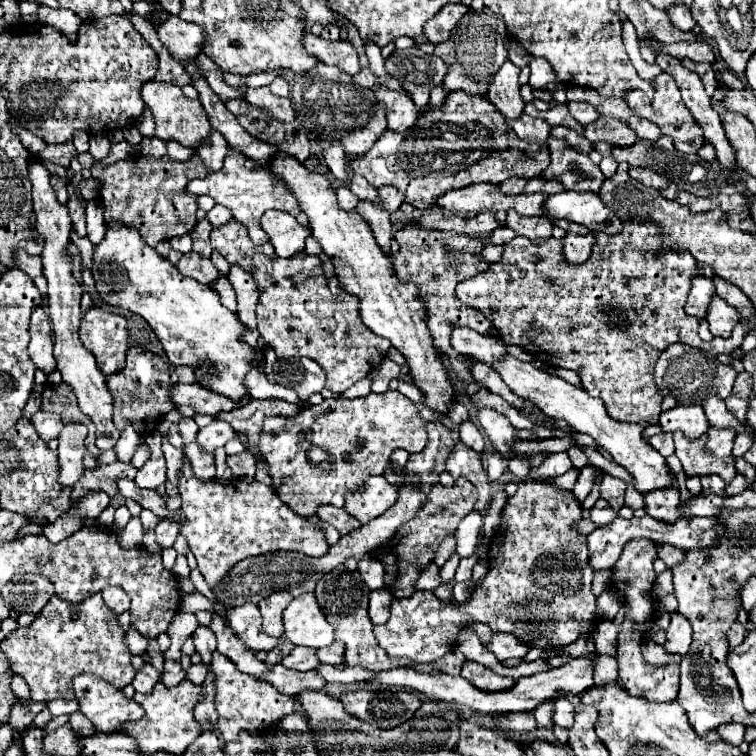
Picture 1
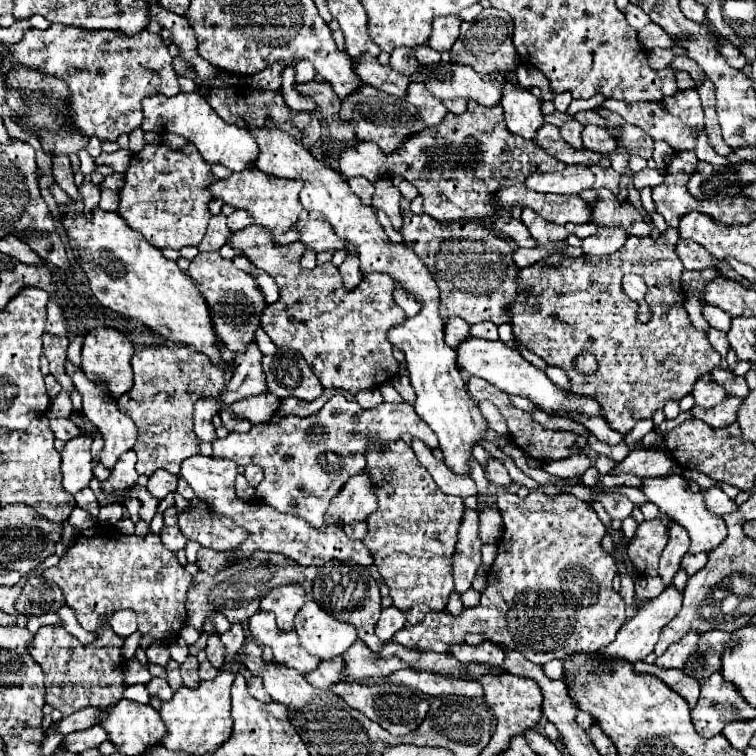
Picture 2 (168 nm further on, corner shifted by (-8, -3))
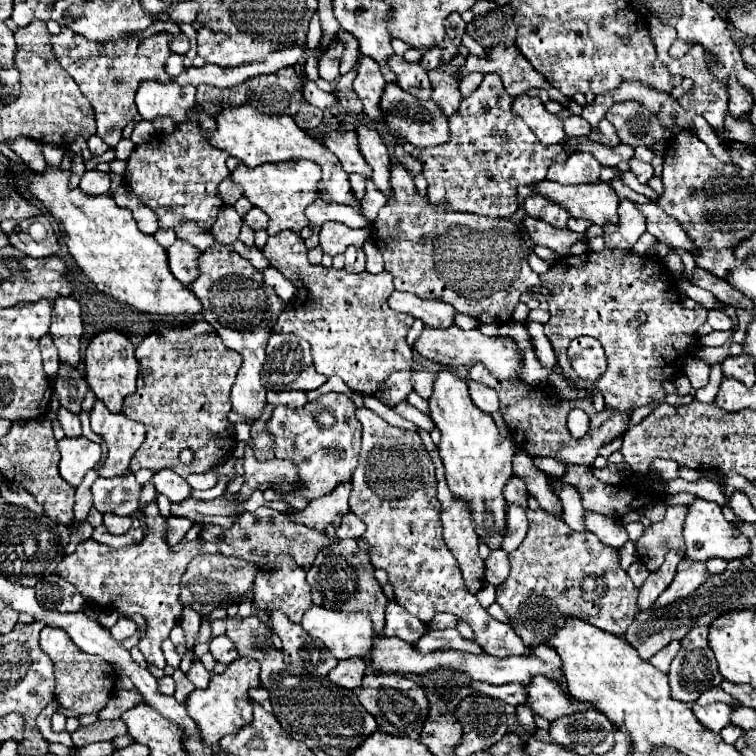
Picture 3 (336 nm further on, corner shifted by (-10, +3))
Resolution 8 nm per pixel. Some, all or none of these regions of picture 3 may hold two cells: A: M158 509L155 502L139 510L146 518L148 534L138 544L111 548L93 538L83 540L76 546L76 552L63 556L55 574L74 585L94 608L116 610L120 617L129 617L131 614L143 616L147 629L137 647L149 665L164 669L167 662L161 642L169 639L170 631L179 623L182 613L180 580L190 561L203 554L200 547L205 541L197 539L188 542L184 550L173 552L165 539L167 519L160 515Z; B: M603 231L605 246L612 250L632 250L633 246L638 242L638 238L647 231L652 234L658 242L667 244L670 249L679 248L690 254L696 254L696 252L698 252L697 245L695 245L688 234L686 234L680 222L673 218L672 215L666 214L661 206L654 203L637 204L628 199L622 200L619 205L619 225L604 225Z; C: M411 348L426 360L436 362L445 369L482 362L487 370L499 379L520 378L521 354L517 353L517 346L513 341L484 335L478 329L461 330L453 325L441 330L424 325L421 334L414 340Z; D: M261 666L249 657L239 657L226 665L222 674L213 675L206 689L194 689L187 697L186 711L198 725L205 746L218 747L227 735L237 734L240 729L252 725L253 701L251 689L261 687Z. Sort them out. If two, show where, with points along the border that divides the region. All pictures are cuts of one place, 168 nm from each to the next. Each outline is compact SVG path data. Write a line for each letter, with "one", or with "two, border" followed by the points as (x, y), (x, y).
A: one
B: two, border (637, 204), (636, 206), (645, 218), (647, 230)
C: one
D: one

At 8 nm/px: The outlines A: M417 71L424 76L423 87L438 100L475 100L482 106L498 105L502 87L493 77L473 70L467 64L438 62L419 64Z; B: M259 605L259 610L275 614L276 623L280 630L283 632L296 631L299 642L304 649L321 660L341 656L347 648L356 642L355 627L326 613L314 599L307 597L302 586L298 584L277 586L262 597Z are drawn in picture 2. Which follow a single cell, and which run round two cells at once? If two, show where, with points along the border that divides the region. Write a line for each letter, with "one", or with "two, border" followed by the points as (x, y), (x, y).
A: one
B: two, border (308, 598), (295, 613), (293, 629)

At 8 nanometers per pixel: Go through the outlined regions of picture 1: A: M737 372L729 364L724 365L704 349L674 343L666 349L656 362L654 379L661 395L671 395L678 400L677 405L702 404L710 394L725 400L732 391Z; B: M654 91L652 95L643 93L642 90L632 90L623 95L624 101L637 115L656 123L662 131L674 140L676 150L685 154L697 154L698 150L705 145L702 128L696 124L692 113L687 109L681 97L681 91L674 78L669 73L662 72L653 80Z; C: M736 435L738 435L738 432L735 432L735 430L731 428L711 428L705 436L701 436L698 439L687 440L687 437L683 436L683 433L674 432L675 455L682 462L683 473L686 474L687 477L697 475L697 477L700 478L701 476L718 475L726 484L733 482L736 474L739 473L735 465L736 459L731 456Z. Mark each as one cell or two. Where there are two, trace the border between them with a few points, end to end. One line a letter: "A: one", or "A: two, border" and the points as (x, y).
A: one
B: one
C: two, border (706, 435), (705, 448), (712, 455), (718, 457), (731, 456)

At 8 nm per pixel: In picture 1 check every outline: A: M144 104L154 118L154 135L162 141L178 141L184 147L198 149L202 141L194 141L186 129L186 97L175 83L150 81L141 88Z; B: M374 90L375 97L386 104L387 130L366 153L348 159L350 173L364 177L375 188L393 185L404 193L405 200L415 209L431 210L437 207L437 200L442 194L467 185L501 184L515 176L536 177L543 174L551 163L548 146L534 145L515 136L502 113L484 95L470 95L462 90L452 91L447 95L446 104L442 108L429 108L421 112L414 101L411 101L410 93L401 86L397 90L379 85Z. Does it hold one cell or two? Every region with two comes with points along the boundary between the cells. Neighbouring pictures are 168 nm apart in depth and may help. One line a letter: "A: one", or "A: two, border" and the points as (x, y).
A: one
B: two, border (423, 112), (413, 126), (403, 132), (387, 130)

